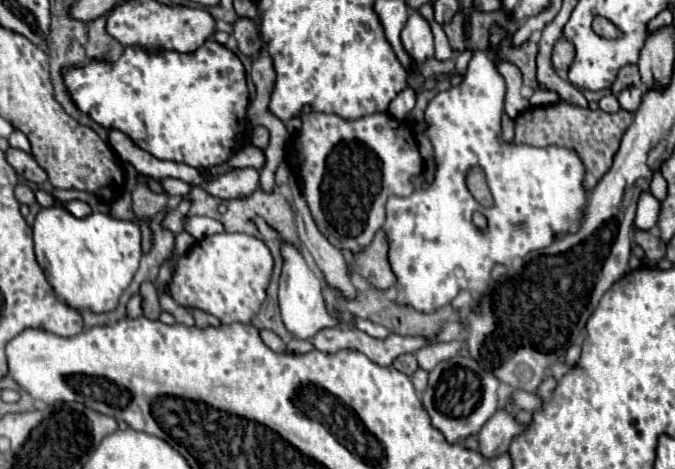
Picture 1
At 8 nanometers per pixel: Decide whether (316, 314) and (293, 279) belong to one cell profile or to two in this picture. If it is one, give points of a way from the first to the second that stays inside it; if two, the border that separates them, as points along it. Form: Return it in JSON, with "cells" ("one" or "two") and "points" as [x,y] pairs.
{"cells":"one","points":[[298,307]]}

